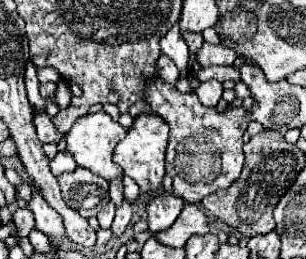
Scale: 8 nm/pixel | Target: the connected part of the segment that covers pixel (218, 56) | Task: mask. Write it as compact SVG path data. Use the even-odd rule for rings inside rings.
M203 44L201 50L197 52L197 62L201 66L213 66L213 64L219 64L219 66L229 66L233 64L237 58L237 52L231 50L231 48L225 48L223 44Z

